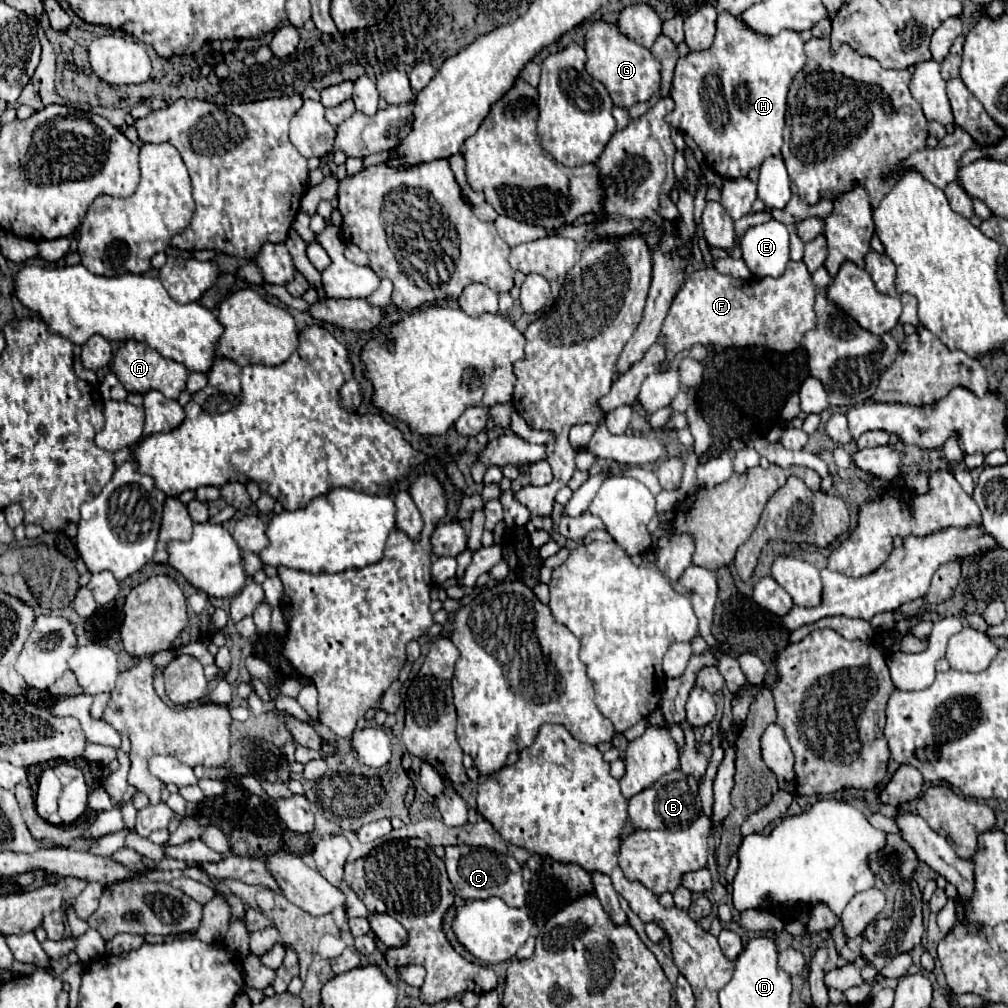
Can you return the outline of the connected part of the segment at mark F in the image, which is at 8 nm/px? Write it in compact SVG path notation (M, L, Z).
M790 261L784 275L778 279L734 279L718 273L712 267L692 273L676 293L670 311L664 319L662 333L666 335L668 353L676 355L696 343L724 347L764 345L786 353L800 345L806 331L816 325L814 315L816 287L802 261Z

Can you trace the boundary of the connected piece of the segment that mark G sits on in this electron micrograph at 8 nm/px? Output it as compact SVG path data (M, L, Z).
M602 19L588 23L584 41L584 49L588 55L588 75L592 75L606 87L614 105L630 109L636 103L648 101L660 89L660 61L650 53L650 49L624 35L616 23L606 23Z

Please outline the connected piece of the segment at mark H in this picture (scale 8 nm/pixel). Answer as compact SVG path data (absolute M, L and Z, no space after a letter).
M720 13L714 43L706 51L690 51L678 59L670 97L676 107L666 115L666 123L684 131L702 151L704 159L714 159L712 167L722 179L738 179L750 169L762 165L766 157L780 155L782 129L786 115L786 95L792 77L806 65L804 41L796 31L780 31L776 37L764 37L748 29L738 17Z

